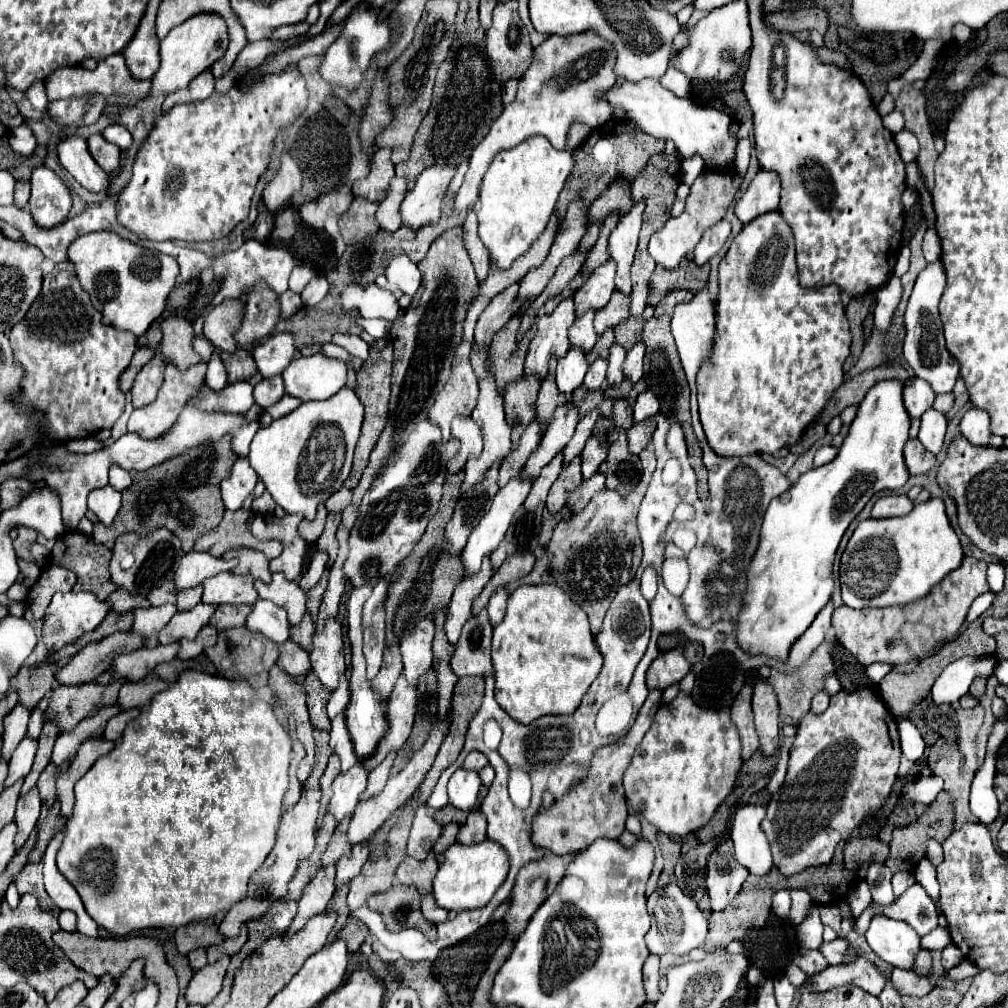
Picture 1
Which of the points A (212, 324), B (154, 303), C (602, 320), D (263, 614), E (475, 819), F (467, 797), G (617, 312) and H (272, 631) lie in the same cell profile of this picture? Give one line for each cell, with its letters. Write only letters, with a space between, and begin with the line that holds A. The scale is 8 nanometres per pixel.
A
B
C G
D H
E
F

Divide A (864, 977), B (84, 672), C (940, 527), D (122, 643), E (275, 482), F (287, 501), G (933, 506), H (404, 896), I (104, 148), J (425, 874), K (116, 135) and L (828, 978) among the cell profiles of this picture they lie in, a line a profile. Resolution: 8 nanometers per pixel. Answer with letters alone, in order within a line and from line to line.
A L
B D
C G
E F
H
I
J
K

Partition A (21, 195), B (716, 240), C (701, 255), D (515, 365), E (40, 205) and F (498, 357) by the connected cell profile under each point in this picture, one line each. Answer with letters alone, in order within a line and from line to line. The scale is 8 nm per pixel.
A
B C
D F
E

